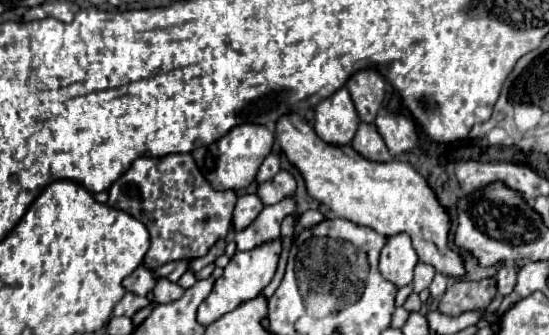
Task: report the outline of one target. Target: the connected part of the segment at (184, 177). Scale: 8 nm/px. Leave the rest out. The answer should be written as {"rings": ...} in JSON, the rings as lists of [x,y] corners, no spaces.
{"rings":[[[171,153],[165,157],[139,157],[111,185],[107,205],[121,209],[143,221],[151,233],[151,247],[143,265],[157,269],[167,261],[183,257],[203,257],[217,239],[223,239],[231,229],[235,191],[215,191],[199,173],[189,153]]]}

